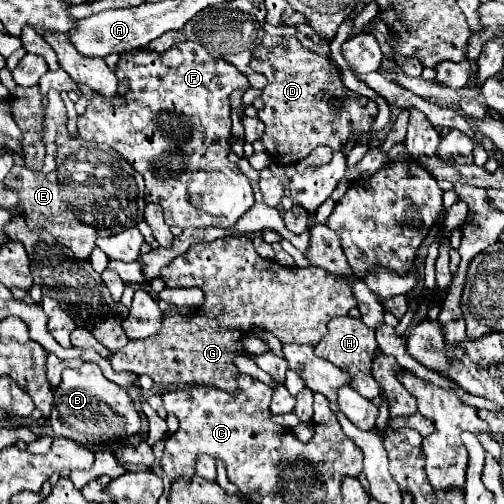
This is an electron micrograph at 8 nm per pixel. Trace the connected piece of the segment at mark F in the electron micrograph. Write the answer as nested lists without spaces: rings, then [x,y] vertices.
[[[182,42],[182,44],[176,44],[174,48],[166,50],[164,54],[156,54],[148,48],[140,48],[140,50],[132,50],[132,52],[124,52],[120,54],[120,60],[116,64],[116,78],[120,82],[128,82],[130,88],[128,92],[124,94],[124,104],[110,104],[108,98],[104,98],[100,92],[94,92],[92,100],[88,102],[88,108],[84,112],[84,116],[78,116],[78,130],[80,130],[80,138],[82,140],[88,140],[88,142],[98,142],[98,144],[106,144],[110,148],[114,148],[122,158],[126,158],[126,162],[144,176],[146,180],[146,200],[152,200],[156,204],[162,206],[164,210],[164,218],[166,218],[166,224],[168,226],[180,226],[180,228],[206,228],[206,226],[232,226],[252,204],[254,204],[254,190],[250,186],[250,180],[238,170],[236,164],[228,162],[228,152],[230,152],[230,126],[232,126],[232,120],[230,120],[230,110],[232,110],[232,104],[230,104],[230,94],[234,90],[248,90],[250,88],[250,82],[246,78],[244,72],[240,72],[238,68],[234,68],[232,64],[228,64],[226,60],[222,58],[214,58],[212,54],[208,54],[206,48],[202,48],[198,42]]]

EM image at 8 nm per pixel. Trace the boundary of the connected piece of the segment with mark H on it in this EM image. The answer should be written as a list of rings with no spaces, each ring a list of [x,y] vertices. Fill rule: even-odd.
[[[338,316],[332,318],[328,322],[328,332],[324,334],[324,338],[316,344],[316,356],[332,362],[334,366],[342,368],[344,372],[348,372],[352,376],[352,388],[356,392],[360,392],[364,398],[376,398],[380,396],[380,386],[378,382],[372,378],[370,370],[368,370],[368,362],[372,362],[372,356],[376,352],[378,344],[376,344],[376,336],[374,330],[368,328],[360,318],[352,318],[352,316]]]

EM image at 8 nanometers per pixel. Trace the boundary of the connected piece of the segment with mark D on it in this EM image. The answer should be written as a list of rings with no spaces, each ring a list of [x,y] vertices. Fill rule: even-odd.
[[[264,34],[262,46],[266,50],[266,60],[252,58],[250,64],[268,76],[268,86],[262,94],[264,108],[258,110],[258,118],[266,126],[262,144],[266,146],[270,158],[276,160],[274,164],[296,164],[322,144],[330,146],[332,150],[340,150],[340,146],[348,144],[350,132],[360,132],[362,136],[370,132],[378,114],[378,106],[374,100],[350,92],[344,86],[342,74],[334,60],[306,50],[296,36]],[[276,44],[286,46],[286,56],[276,56],[272,52]],[[332,98],[340,98],[340,110],[332,110]]]

